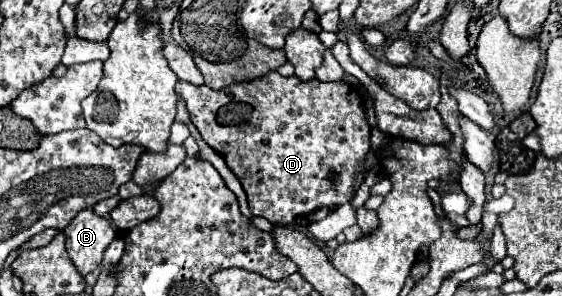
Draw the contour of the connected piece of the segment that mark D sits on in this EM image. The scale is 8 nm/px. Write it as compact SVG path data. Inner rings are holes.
M268 72L262 78L234 84L220 92L204 84L194 86L180 80L176 94L186 102L190 120L200 130L204 142L220 152L228 168L238 176L254 216L264 216L272 224L292 224L294 218L310 214L320 206L350 202L364 180L362 160L370 152L370 126L364 116L362 92L342 80L320 82L312 78L302 82L296 76L284 78L278 72Z

